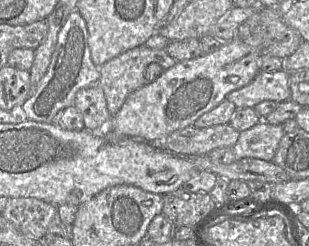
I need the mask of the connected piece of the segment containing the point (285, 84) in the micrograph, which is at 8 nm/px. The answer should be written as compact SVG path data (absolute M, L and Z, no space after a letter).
M284 70L259 71L253 80L240 89L230 92L226 100L237 108L254 107L262 101L283 102L291 97L289 74Z

